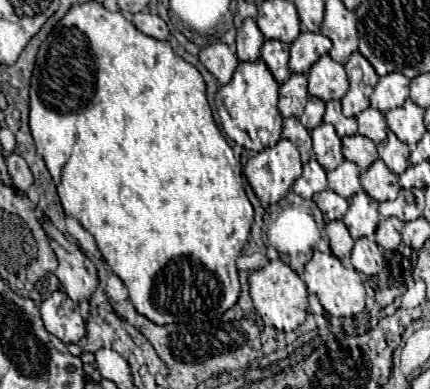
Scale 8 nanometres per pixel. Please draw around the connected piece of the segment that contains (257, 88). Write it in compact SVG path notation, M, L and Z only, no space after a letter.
M241 62L235 70L229 84L221 86L217 92L219 108L223 110L221 124L225 134L239 146L261 152L269 146L275 146L281 138L283 130L283 118L277 110L277 96L279 96L279 84L275 82L273 74L267 70L265 62Z

